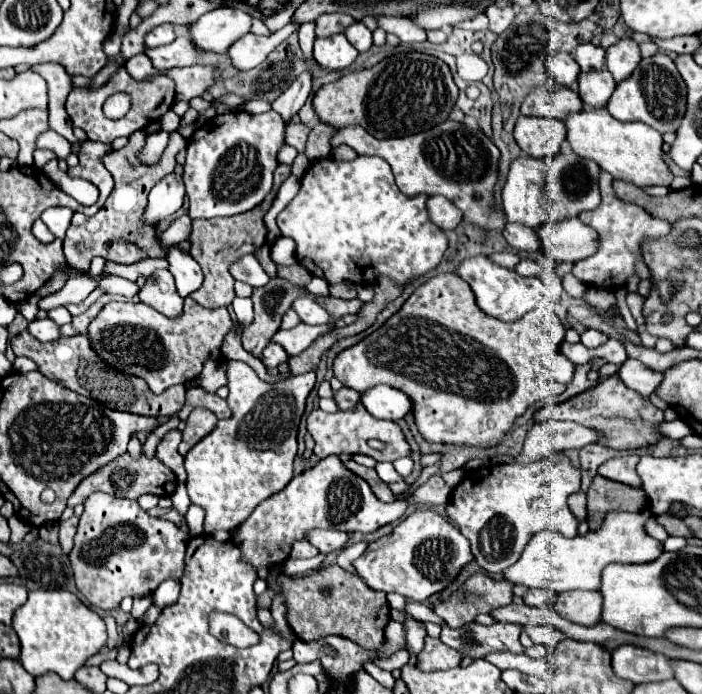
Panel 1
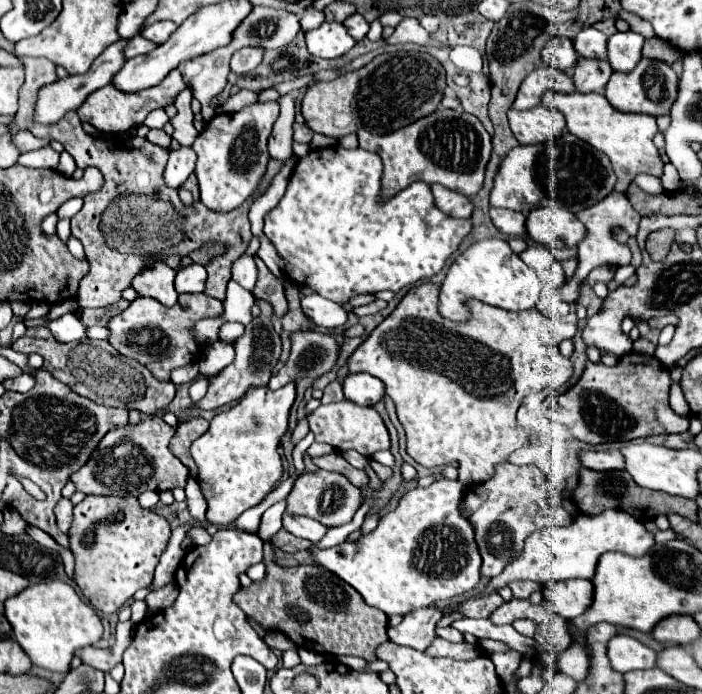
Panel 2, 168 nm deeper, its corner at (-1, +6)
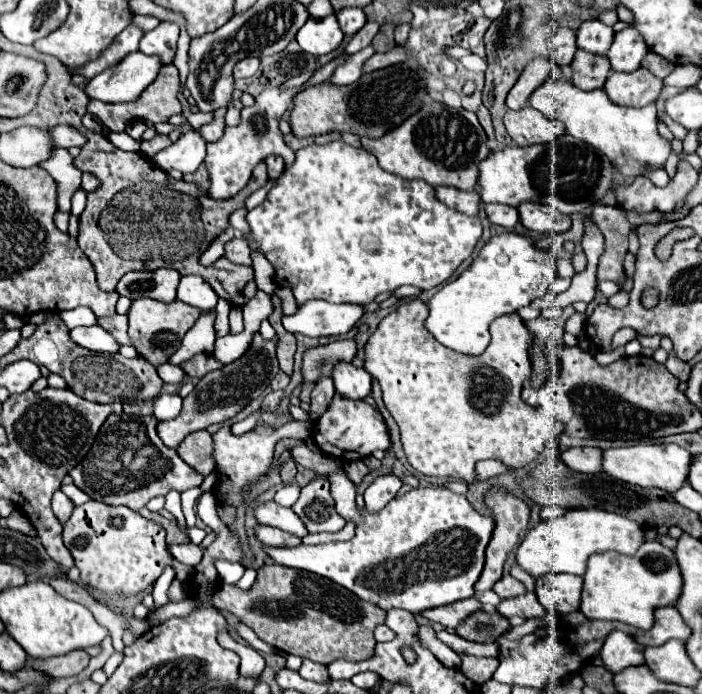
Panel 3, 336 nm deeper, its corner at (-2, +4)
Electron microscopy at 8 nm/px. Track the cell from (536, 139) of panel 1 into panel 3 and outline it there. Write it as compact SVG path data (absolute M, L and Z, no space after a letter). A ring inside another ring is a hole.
M531 105L519 111L507 111L503 123L513 143L521 147L556 143L557 139L565 133L563 123L555 119L547 119L541 111L533 109Z

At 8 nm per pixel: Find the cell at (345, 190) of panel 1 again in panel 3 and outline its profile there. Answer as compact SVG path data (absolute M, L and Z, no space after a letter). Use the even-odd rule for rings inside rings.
M341 139L339 141L333 141L329 145L309 145L309 147L303 147L295 153L295 163L293 167L285 169L283 175L277 179L277 185L269 191L267 199L257 205L253 211L247 213L247 221L251 225L251 237L247 237L247 243L249 247L255 247L255 243L259 245L259 249L265 253L265 257L271 261L273 269L275 269L275 283L279 287L289 287L297 299L297 305L309 301L309 299L325 299L329 303L353 303L353 305L367 305L371 303L379 293L383 291L393 291L401 285L415 285L419 289L431 289L435 285L441 285L445 283L451 273L461 265L461 261L465 261L471 253L473 253L473 247L477 245L481 233L483 233L483 227L481 227L481 219L479 217L467 217L459 211L453 211L449 207L445 207L443 203L439 203L439 199L435 197L435 189L421 181L421 179L415 179L415 181L405 181L401 177L395 177L387 171L383 171L375 159L375 155L371 155L369 151L365 151L363 147L361 149L355 149L347 143L343 143Z

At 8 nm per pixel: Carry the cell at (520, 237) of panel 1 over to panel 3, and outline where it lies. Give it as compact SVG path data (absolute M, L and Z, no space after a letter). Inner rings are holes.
M485 205L485 211L487 211L487 219L491 223L495 223L495 225L513 229L519 223L519 213L517 213L515 207L509 207L509 205Z

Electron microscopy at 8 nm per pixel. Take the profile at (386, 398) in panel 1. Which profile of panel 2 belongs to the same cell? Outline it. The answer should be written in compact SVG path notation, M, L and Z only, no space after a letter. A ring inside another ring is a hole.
M350 373L342 381L342 389L344 389L344 397L358 405L374 405L382 401L386 393L384 385L368 373Z

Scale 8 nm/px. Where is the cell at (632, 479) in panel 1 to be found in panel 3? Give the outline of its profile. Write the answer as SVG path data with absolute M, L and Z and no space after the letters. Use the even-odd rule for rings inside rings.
M573 447L561 453L561 461L567 463L573 471L595 473L603 471L603 451L595 447Z

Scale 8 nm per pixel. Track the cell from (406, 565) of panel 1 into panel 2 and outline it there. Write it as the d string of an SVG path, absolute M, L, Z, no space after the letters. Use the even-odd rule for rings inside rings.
M440 479L430 487L416 487L402 495L396 509L380 517L378 527L356 539L330 549L310 547L308 553L316 565L338 575L342 581L358 589L364 601L388 615L406 615L414 609L436 605L438 601L450 601L464 593L470 593L480 583L480 553L474 541L474 527L462 515L460 503L466 487L460 481Z

